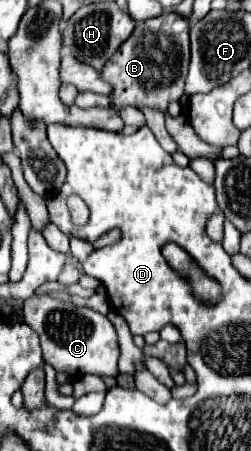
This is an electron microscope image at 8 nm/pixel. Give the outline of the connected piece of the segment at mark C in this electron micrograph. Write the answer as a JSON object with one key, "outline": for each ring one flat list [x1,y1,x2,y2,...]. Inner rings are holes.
{"outline":[[33,296,23,304,25,324,29,324,41,338,43,360,51,364,57,372,65,372,69,376,81,374,97,374,97,376,119,376,117,358,119,358,119,344,113,324,107,316,79,308,73,302,61,302,57,298]]}

